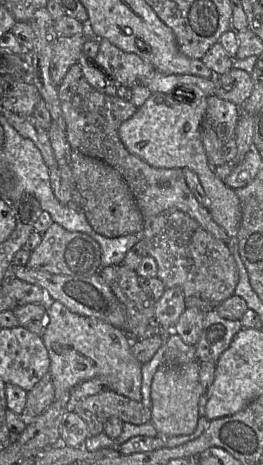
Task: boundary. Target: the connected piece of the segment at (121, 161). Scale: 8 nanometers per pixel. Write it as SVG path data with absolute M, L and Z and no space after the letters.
M74 64L57 87L65 121L67 140L73 151L100 159L113 167L127 183L144 219L168 209L180 210L209 232L213 237L229 243L230 237L212 218L190 191L182 169L156 168L130 153L119 137L120 126L130 119L137 108L132 102L108 96L94 89L86 80L82 67Z

